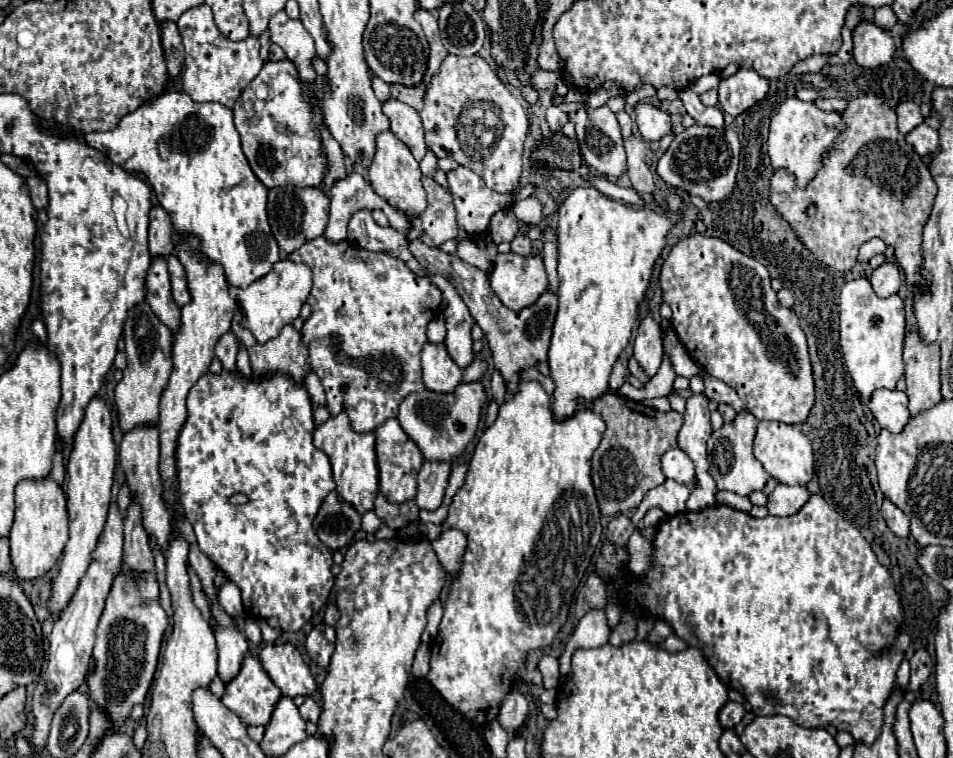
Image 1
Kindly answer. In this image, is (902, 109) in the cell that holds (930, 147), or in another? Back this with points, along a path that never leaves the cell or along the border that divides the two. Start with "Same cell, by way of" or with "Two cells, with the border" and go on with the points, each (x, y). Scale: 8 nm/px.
Two cells, with the border (906, 136), (911, 131), (913, 131), (915, 127), (918, 127), (919, 125), (921, 125), (921, 123), (924, 123)

